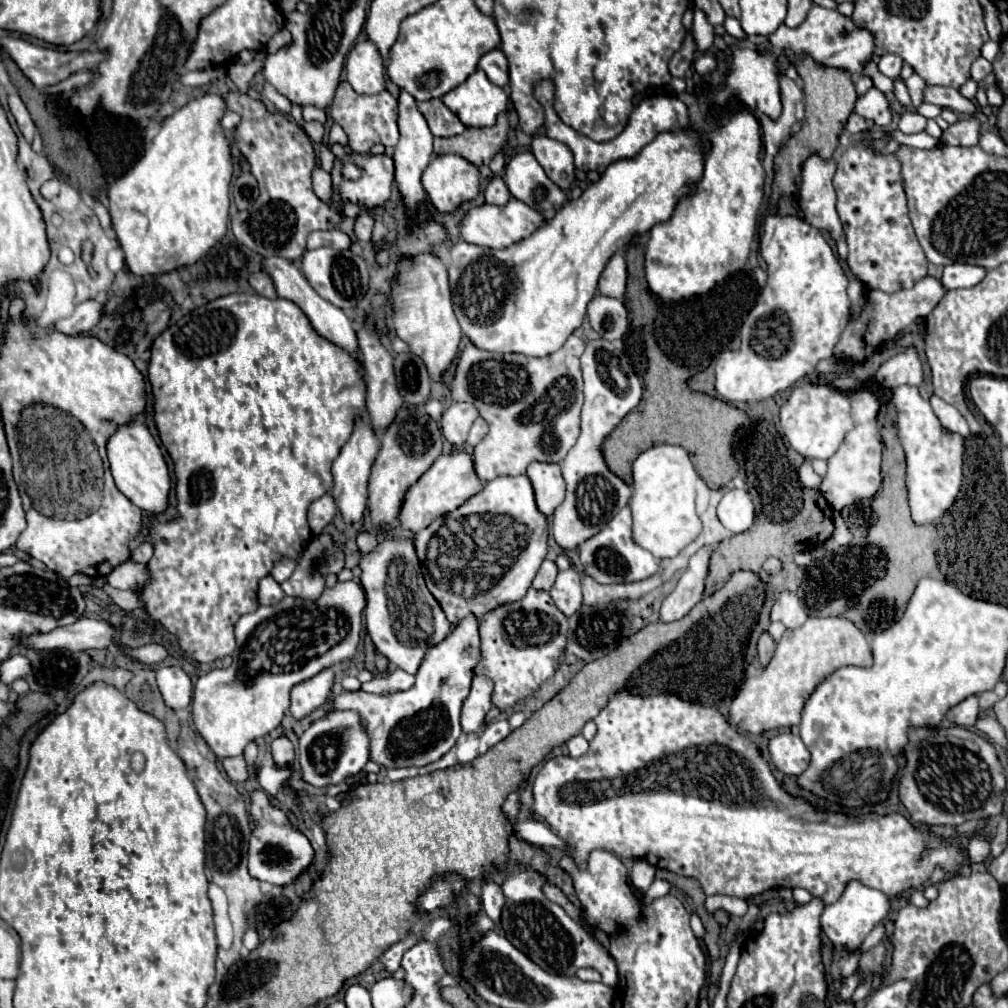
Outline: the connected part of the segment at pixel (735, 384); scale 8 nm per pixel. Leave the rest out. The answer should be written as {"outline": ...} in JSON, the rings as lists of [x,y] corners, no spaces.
{"outline":[[[766,215],[760,253],[766,261],[768,281],[746,321],[740,327],[742,345],[738,351],[724,351],[716,363],[716,391],[728,403],[762,401],[776,391],[786,391],[794,381],[810,375],[820,359],[832,357],[844,327],[850,321],[850,299],[846,295],[848,277],[822,233],[794,215]]]}

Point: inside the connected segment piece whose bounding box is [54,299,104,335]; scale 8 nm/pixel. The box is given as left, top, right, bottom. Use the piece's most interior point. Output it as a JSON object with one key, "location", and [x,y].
{"location":[86,315]}

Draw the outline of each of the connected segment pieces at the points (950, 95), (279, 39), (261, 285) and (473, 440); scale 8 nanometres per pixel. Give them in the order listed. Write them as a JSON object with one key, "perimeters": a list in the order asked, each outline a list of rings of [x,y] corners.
{"perimeters":[[[[926,87],[924,89],[924,101],[934,103],[938,107],[952,109],[962,115],[976,115],[978,107],[972,99],[964,97],[958,89],[954,87]]],[[[284,27],[284,29],[280,29],[278,33],[274,33],[274,35],[270,37],[270,41],[268,41],[268,45],[266,45],[266,51],[268,51],[268,53],[276,53],[280,47],[288,45],[290,41],[292,41],[292,35],[290,35],[290,31]]],[[[260,271],[260,273],[252,273],[252,275],[248,277],[248,283],[250,283],[250,287],[252,287],[258,295],[268,297],[268,299],[276,299],[276,291],[274,291],[272,279],[270,279],[264,271]]],[[[478,417],[478,419],[474,421],[474,425],[472,425],[472,429],[470,429],[470,435],[468,435],[466,445],[474,447],[486,433],[488,433],[488,423],[486,423],[482,417]]]]}

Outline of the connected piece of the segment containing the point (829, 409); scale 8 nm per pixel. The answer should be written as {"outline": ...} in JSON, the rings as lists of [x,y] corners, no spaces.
{"outline":[[[804,383],[792,389],[788,401],[780,407],[780,423],[788,443],[806,459],[830,459],[840,443],[844,441],[846,431],[852,429],[850,403],[842,391],[832,385],[812,385]]]}

